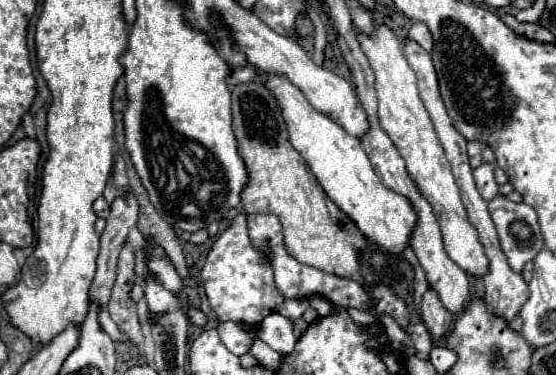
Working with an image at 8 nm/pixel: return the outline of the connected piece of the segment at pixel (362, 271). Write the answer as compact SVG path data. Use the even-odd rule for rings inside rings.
M262 81L234 87L232 115L238 151L250 177L248 185L240 193L242 209L246 213L276 215L284 229L284 245L292 257L330 275L358 281L366 289L382 283L392 287L394 281L404 279L404 275L392 267L390 255L376 243L372 245L372 241L360 233L356 223L324 193L304 157L290 145L280 107Z

